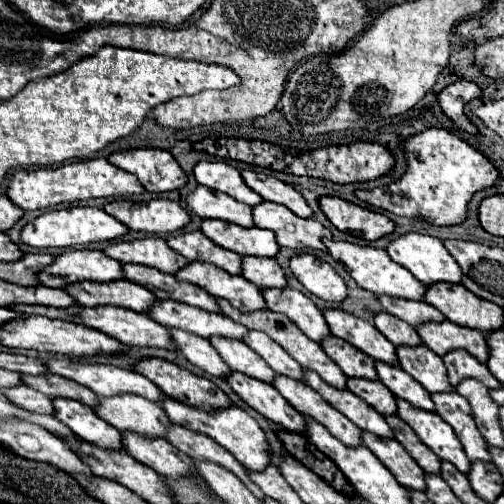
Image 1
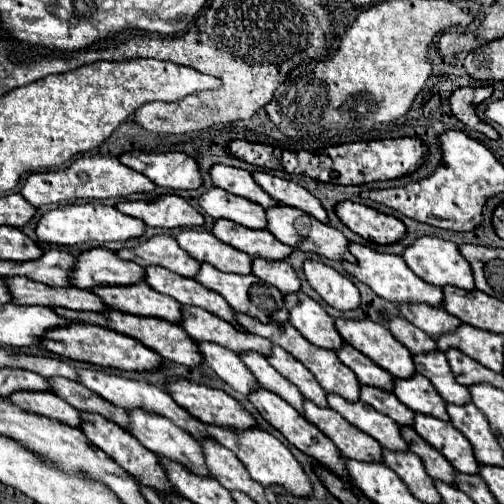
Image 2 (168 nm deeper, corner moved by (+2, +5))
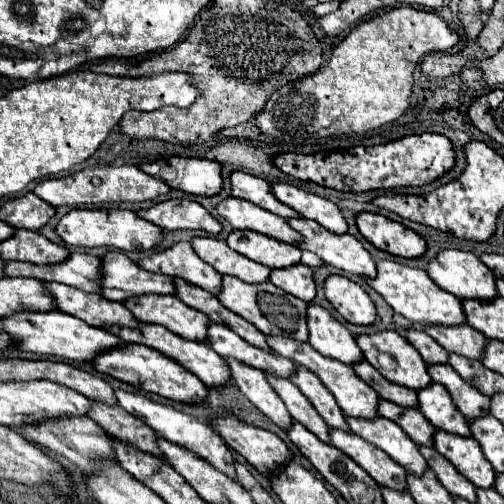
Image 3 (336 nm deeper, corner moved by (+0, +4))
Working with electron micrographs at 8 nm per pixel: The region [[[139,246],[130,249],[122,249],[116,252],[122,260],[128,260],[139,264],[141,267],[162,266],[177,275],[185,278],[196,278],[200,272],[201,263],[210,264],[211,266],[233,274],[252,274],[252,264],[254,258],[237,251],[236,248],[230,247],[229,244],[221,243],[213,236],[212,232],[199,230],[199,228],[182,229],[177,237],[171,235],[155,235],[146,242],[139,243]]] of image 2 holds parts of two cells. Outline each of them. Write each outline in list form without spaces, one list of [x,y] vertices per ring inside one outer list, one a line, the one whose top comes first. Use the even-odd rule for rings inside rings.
[[[186,228],[182,229],[176,240],[180,248],[200,263],[210,264],[221,272],[252,274],[254,258],[237,251],[229,244],[221,243],[212,232],[205,232],[199,228]]]
[[[155,235],[147,240],[146,242],[139,243],[139,246],[130,249],[122,249],[116,252],[122,260],[128,260],[139,264],[141,267],[148,266],[162,266],[162,268],[167,268],[171,272],[177,275],[184,276],[185,278],[196,278],[197,273],[200,272],[201,263],[190,256],[188,252],[185,252],[183,248],[180,248],[176,237],[171,235]]]

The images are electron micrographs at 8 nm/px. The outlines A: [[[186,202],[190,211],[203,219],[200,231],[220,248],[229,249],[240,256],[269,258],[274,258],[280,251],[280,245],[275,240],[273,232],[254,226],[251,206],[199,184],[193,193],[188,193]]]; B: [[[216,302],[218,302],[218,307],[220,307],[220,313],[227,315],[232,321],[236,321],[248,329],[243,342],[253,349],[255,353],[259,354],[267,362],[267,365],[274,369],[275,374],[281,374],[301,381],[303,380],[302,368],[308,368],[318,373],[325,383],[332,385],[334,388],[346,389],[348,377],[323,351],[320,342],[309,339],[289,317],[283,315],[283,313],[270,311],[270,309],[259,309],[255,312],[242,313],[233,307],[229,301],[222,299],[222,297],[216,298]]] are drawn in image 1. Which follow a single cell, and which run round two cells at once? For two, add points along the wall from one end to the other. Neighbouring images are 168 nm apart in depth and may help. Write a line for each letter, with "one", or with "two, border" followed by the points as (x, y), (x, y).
A: two, border (203, 219), (221, 218), (240, 226), (254, 226)
B: two, border (248, 330), (262, 330), (268, 334), (302, 367)

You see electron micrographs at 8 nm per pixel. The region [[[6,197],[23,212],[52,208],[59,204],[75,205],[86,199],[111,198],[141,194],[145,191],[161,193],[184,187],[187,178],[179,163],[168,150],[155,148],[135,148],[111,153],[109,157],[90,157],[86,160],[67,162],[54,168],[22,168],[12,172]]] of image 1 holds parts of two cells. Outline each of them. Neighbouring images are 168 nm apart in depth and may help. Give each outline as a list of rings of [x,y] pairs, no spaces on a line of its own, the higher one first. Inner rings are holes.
[[[135,148],[111,153],[109,163],[131,173],[146,191],[161,193],[184,187],[187,178],[168,150]]]
[[[93,156],[86,158],[86,160],[67,162],[54,168],[22,168],[13,171],[12,174],[13,177],[10,177],[9,187],[6,190],[6,197],[23,212],[37,209],[43,210],[45,208],[53,209],[54,206],[59,204],[75,205],[80,201],[99,197],[116,199],[120,196],[141,194],[146,191],[135,176],[127,173],[127,171],[123,171],[123,169],[117,168],[115,164],[109,163],[108,159],[103,157],[96,158]]]

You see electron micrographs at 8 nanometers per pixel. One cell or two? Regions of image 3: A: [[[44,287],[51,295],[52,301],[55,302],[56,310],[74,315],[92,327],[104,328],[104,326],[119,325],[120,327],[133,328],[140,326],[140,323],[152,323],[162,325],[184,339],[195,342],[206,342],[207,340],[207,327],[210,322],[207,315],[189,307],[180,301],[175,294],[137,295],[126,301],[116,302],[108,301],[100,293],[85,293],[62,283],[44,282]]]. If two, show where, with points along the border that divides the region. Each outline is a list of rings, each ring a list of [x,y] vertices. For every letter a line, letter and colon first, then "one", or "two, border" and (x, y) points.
A: two, border (122, 302), (130, 312), (140, 322)

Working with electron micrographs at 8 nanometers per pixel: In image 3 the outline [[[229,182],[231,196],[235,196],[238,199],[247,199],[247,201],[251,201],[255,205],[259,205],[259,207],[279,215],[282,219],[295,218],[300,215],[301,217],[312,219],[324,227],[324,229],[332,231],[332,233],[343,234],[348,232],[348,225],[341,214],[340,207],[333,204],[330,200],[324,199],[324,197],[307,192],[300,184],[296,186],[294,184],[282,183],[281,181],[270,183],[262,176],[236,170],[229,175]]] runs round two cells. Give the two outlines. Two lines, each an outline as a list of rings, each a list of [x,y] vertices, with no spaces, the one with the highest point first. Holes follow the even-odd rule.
[[[235,170],[229,175],[229,182],[231,196],[238,199],[247,199],[247,201],[279,215],[282,219],[295,218],[299,215],[291,207],[272,196],[269,182],[262,176]]]
[[[277,181],[276,183],[269,182],[269,187],[276,200],[291,207],[301,217],[312,219],[332,233],[348,232],[348,225],[341,214],[340,207],[330,200],[307,192],[300,184],[296,186]]]

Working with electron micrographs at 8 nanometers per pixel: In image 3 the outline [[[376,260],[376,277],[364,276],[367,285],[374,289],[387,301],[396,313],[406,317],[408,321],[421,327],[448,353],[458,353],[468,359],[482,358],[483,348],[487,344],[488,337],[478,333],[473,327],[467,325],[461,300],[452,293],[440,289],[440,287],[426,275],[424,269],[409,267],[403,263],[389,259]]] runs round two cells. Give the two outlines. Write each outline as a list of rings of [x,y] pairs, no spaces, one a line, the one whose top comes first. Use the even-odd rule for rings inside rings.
[[[389,259],[376,260],[376,277],[364,276],[367,285],[374,289],[387,301],[396,313],[406,317],[415,327],[426,325],[453,326],[466,323],[461,300],[440,287],[426,275],[424,269],[409,267],[403,263]]]
[[[467,323],[453,326],[426,325],[422,329],[449,354],[458,353],[468,359],[480,360],[488,341],[488,337],[484,337]]]

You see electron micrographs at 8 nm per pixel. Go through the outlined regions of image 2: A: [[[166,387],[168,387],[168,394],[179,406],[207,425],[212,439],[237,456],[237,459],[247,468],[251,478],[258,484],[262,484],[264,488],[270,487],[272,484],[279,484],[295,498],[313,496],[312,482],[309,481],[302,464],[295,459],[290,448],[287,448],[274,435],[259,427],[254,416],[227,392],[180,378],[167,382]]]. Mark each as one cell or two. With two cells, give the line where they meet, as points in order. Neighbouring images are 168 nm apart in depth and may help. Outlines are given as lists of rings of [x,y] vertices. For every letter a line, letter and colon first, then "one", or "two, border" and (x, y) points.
A: two, border (207, 425), (213, 424), (234, 429), (247, 429), (251, 426), (258, 427)

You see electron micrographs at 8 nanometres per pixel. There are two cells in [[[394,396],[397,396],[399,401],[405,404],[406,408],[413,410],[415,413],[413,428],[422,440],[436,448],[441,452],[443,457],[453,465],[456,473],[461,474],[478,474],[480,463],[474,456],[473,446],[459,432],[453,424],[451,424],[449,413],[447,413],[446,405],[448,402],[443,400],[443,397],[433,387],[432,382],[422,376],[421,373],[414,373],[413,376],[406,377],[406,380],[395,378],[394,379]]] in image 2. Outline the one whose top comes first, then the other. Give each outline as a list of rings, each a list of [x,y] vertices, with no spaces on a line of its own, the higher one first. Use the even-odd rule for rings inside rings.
[[[414,373],[413,376],[406,377],[406,380],[395,378],[394,396],[397,396],[399,401],[414,413],[438,418],[445,422],[450,421],[446,407],[448,402],[443,400],[432,382],[421,373]]]
[[[415,413],[413,428],[422,440],[441,452],[453,465],[456,473],[478,474],[480,463],[474,456],[473,446],[451,421]]]

